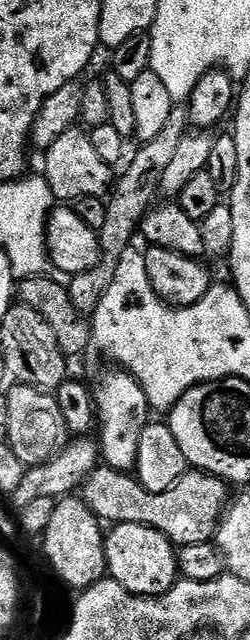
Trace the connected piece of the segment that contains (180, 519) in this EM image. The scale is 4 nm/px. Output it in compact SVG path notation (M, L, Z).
M98 466L85 480L83 499L102 522L151 526L163 533L174 546L180 546L208 544L216 537L217 525L231 500L229 491L231 488L226 481L209 472L186 470L171 490L152 492L137 481L136 475Z

